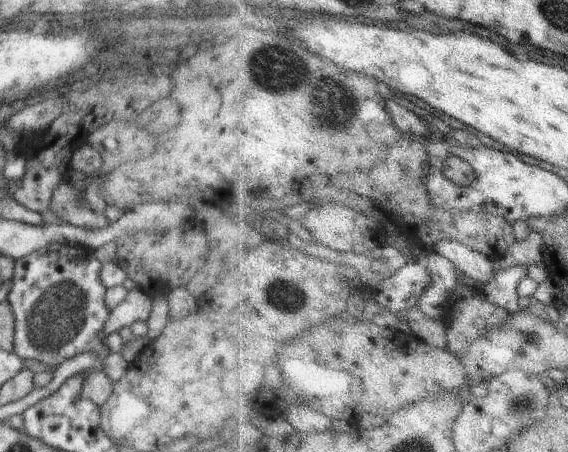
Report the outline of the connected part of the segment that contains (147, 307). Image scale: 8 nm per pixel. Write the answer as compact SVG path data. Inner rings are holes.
M139 287L130 290L127 298L109 312L108 320L101 332L102 340L103 336L120 332L121 328L130 327L133 322L139 322L139 320L146 322L152 309L153 299L149 294L145 294Z

